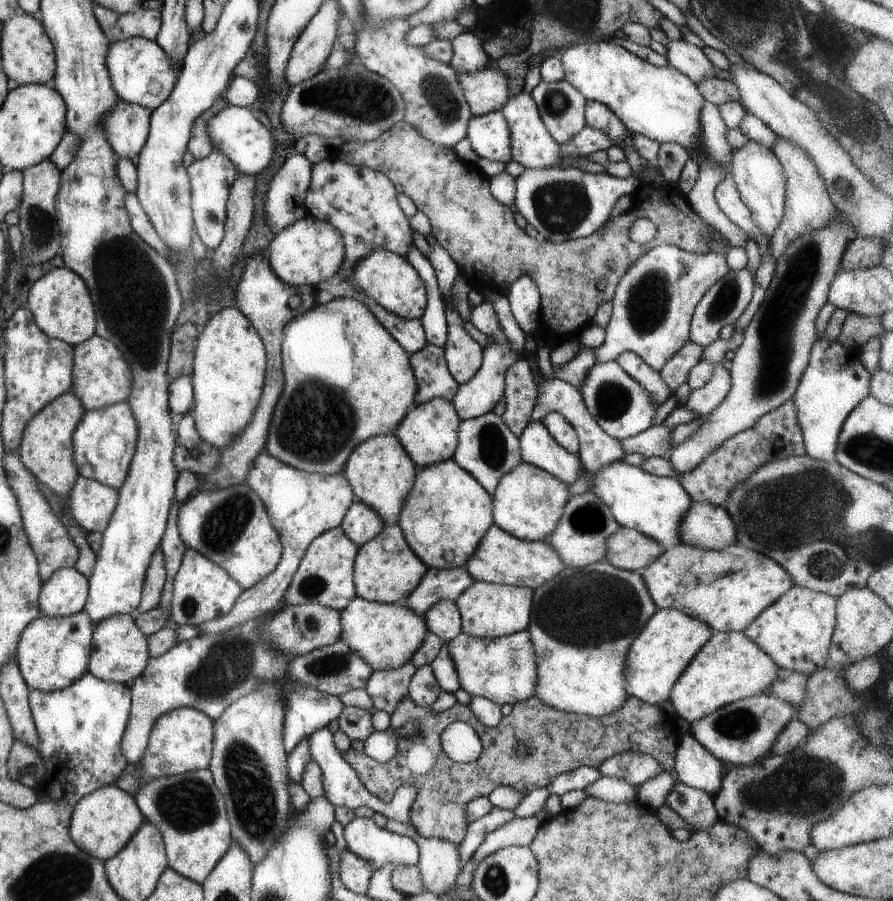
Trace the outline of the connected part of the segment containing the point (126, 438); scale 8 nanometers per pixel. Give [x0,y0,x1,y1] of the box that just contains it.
[72,401,138,490]

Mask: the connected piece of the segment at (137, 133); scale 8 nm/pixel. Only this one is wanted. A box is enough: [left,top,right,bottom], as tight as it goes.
[100,99,152,158]

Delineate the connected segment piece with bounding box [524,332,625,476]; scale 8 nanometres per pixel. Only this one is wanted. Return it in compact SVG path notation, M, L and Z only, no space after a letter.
M530 332L530 334L526 334L526 341L524 343L525 351L527 355L530 356L530 365L535 372L538 387L537 402L532 410L532 420L541 421L542 418L544 418L546 414L550 414L550 412L560 412L574 427L574 430L576 430L580 442L580 452L577 455L580 457L582 466L584 466L588 472L592 472L592 476L594 476L602 466L606 466L606 464L610 464L610 462L614 462L614 460L620 460L620 458L624 459L622 444L618 442L618 439L612 438L612 436L606 434L606 432L600 428L600 425L594 420L594 417L585 405L580 391L574 385L560 380L555 375L553 378L546 378L546 376L542 374L537 361L537 350L539 346L536 333Z

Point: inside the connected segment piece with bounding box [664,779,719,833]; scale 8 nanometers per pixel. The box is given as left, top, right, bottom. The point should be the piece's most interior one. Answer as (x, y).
(696, 807)

